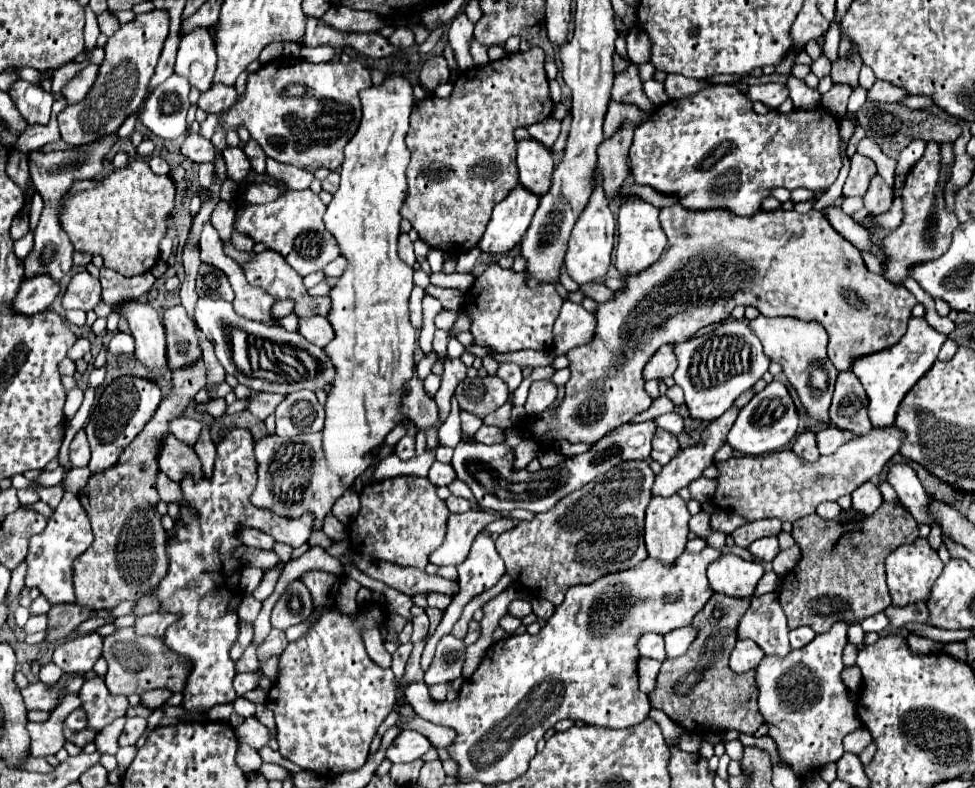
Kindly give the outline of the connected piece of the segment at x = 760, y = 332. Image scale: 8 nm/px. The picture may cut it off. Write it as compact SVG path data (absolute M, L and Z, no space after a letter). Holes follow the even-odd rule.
M757 315L755 319L751 319L749 327L761 339L765 355L771 361L781 363L783 373L787 375L789 383L797 389L807 413L811 417L815 417L815 419L829 421L827 409L829 409L829 403L831 403L831 393L833 393L833 385L835 385L835 379L837 379L839 371L835 371L835 367L827 359L827 349L825 349L827 333L825 333L825 329L815 321L805 323L805 321L797 319L797 317L765 317L765 315ZM813 365L823 367L827 371L829 381L827 381L825 389L815 389L811 385L811 367Z

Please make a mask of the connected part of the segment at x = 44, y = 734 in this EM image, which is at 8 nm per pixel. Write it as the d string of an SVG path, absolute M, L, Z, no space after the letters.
M77 695L65 697L63 703L55 711L51 711L47 721L27 725L27 731L31 735L31 755L33 757L55 755L65 745L63 721L77 707L79 707L79 697Z

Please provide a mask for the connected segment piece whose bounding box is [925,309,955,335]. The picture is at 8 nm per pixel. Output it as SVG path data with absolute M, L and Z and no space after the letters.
M927 309L927 317L925 317L939 333L945 333L945 335L949 335L953 329L955 329L955 323L949 319L949 317L941 317L941 315L937 315L937 311L935 309Z

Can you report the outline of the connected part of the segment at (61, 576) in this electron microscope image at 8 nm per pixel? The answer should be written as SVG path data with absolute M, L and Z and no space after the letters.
M65 493L55 513L49 517L45 531L31 537L29 541L27 553L29 569L25 575L25 585L37 587L49 599L49 603L75 603L75 593L71 589L71 565L75 557L89 549L91 543L93 543L91 525L85 509L79 503L79 497L75 493Z

